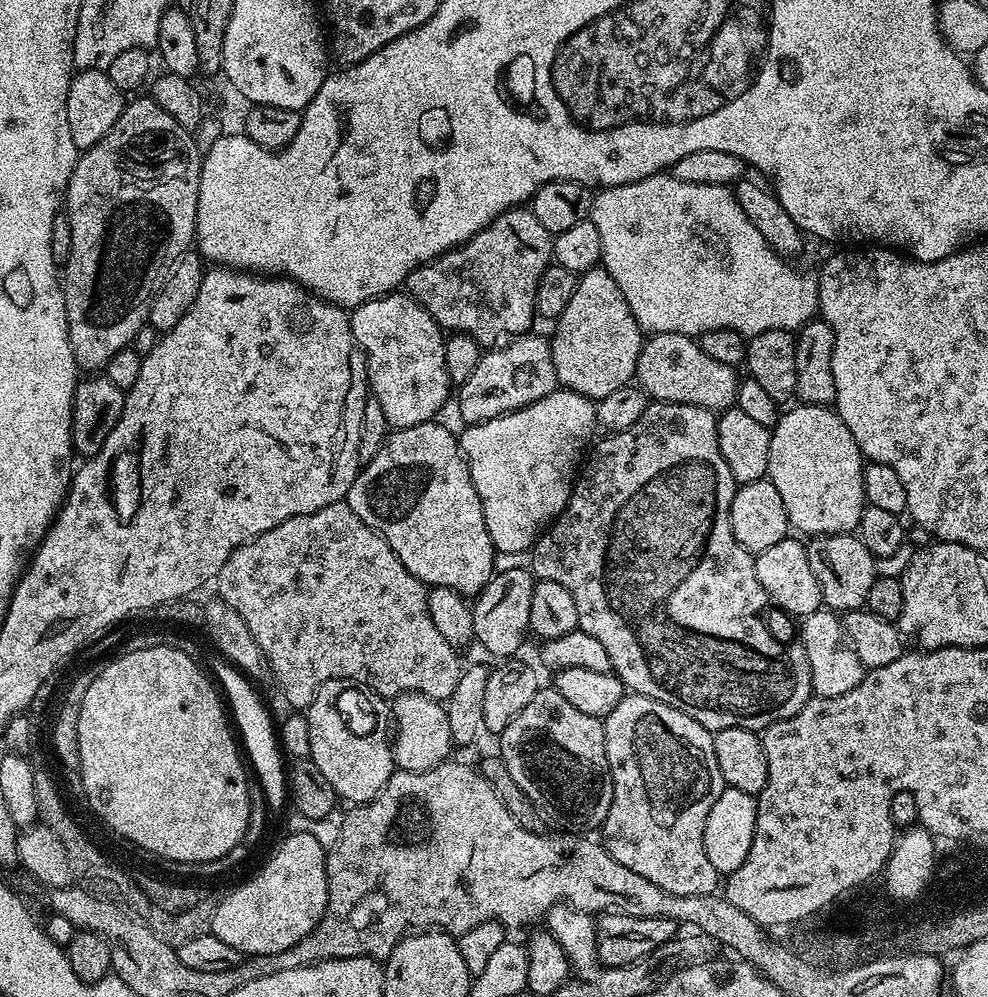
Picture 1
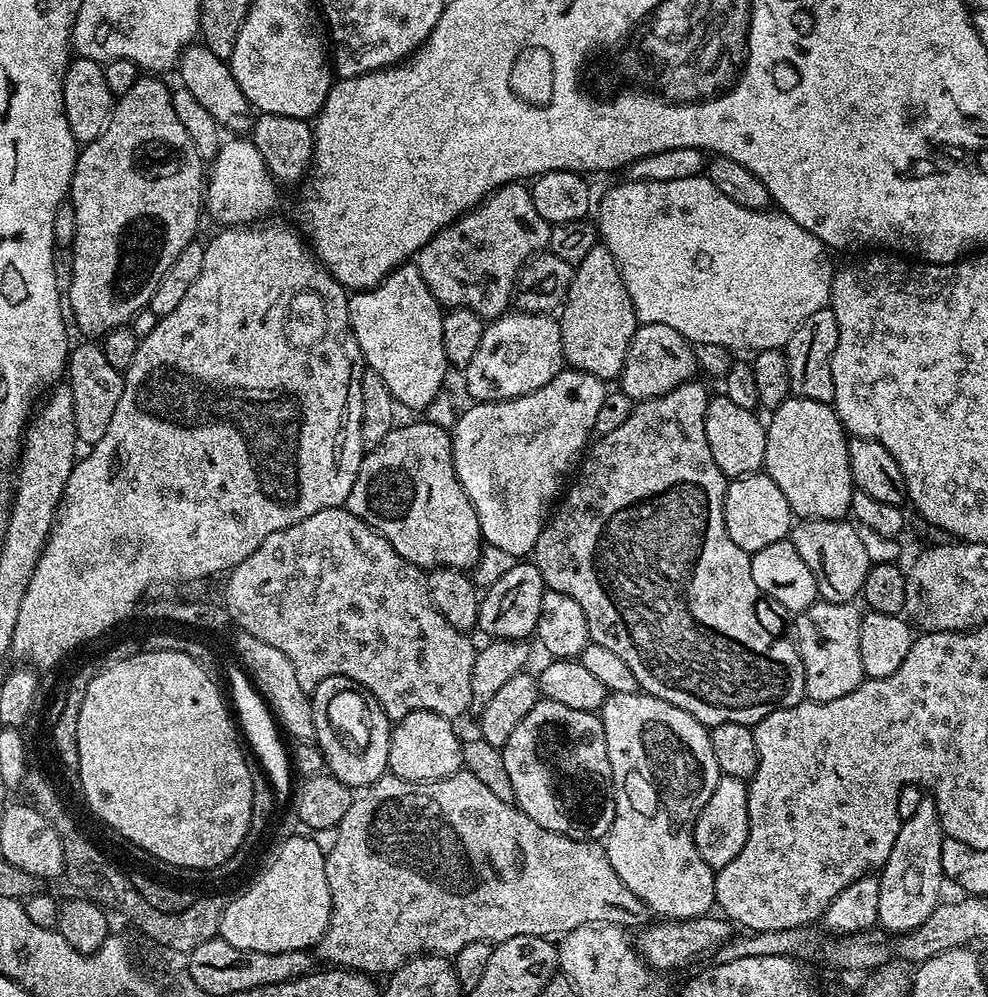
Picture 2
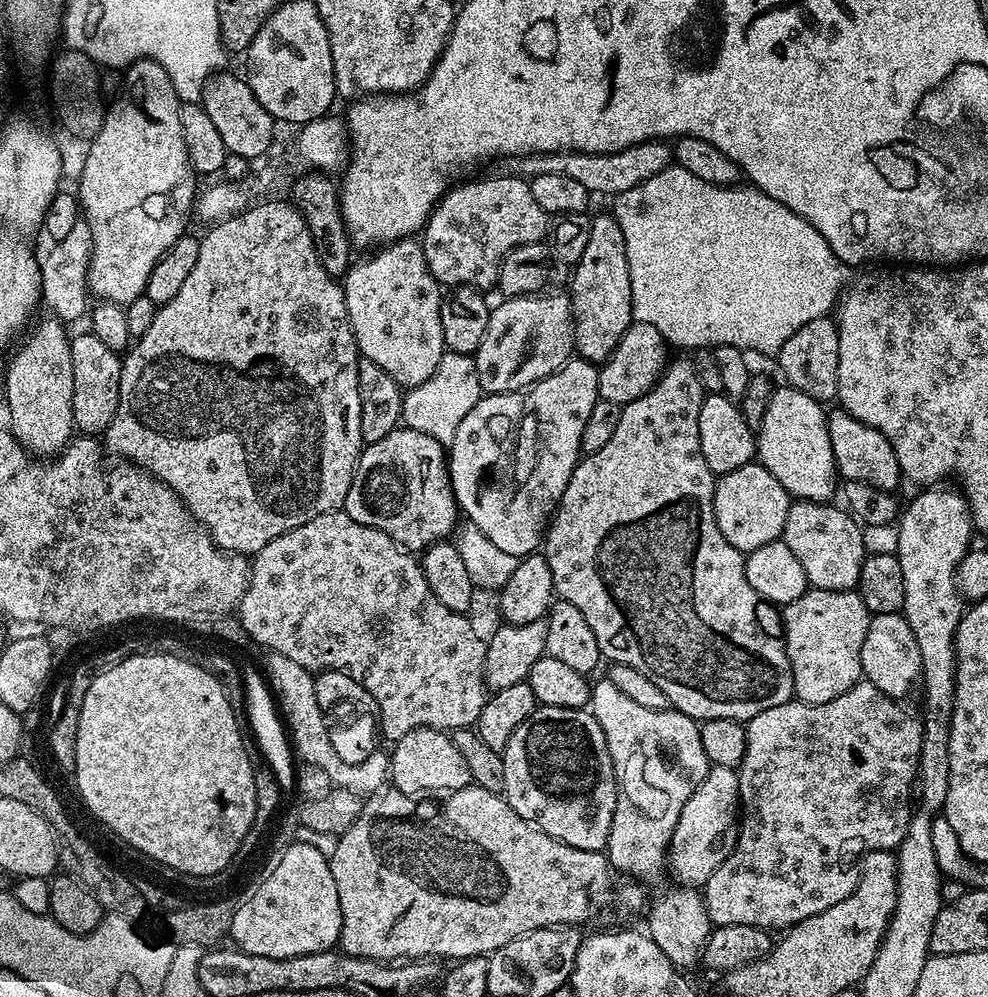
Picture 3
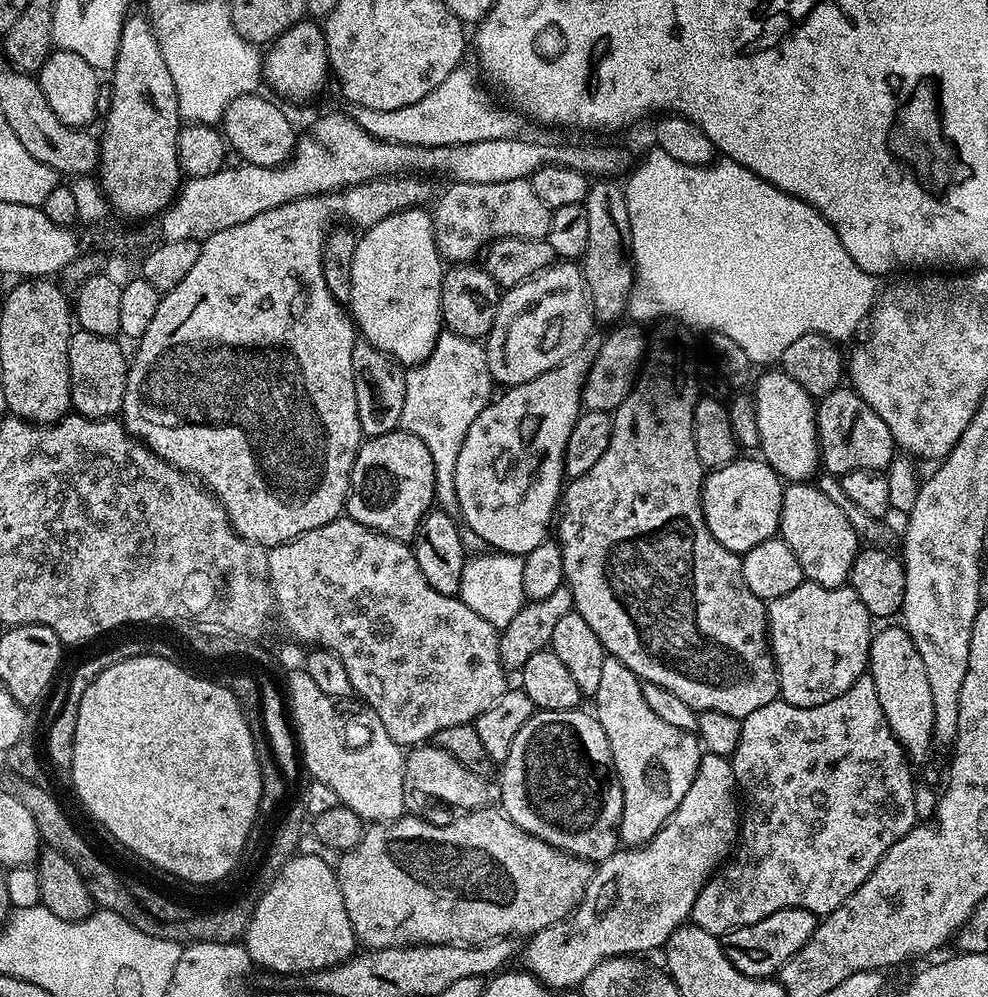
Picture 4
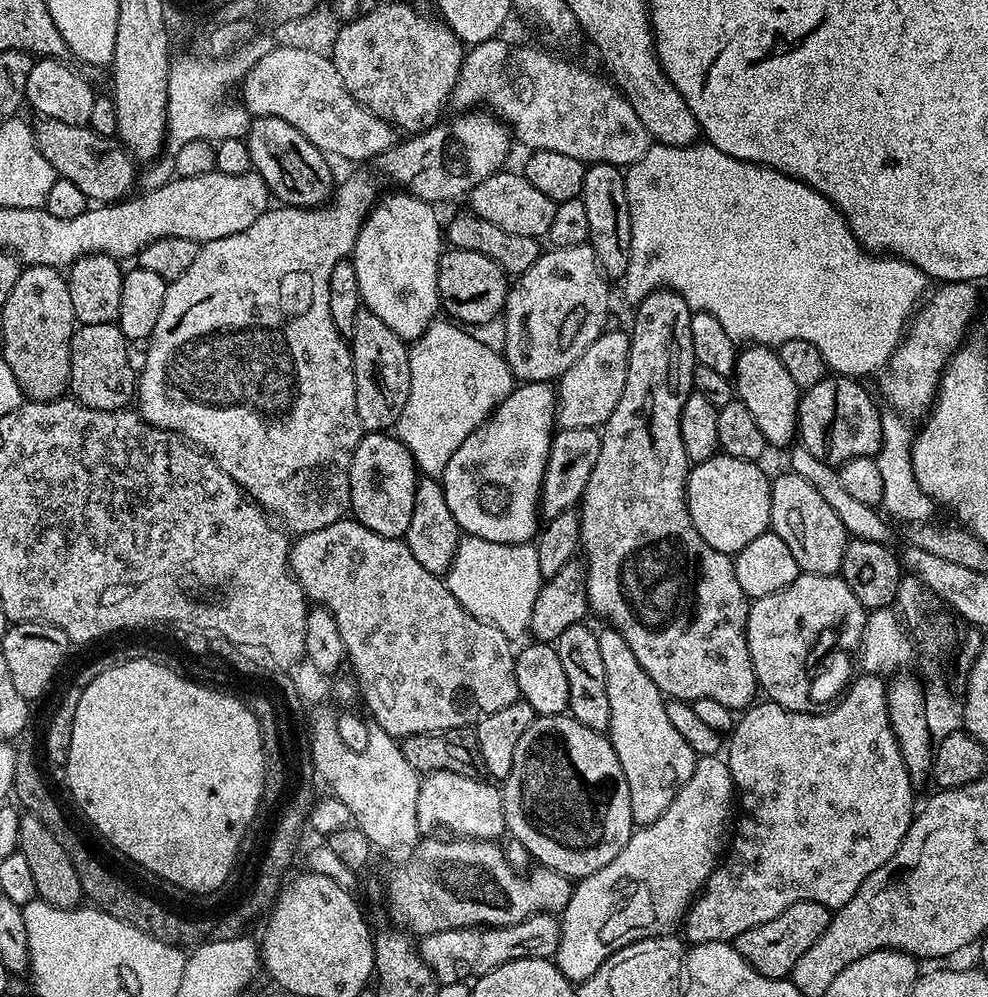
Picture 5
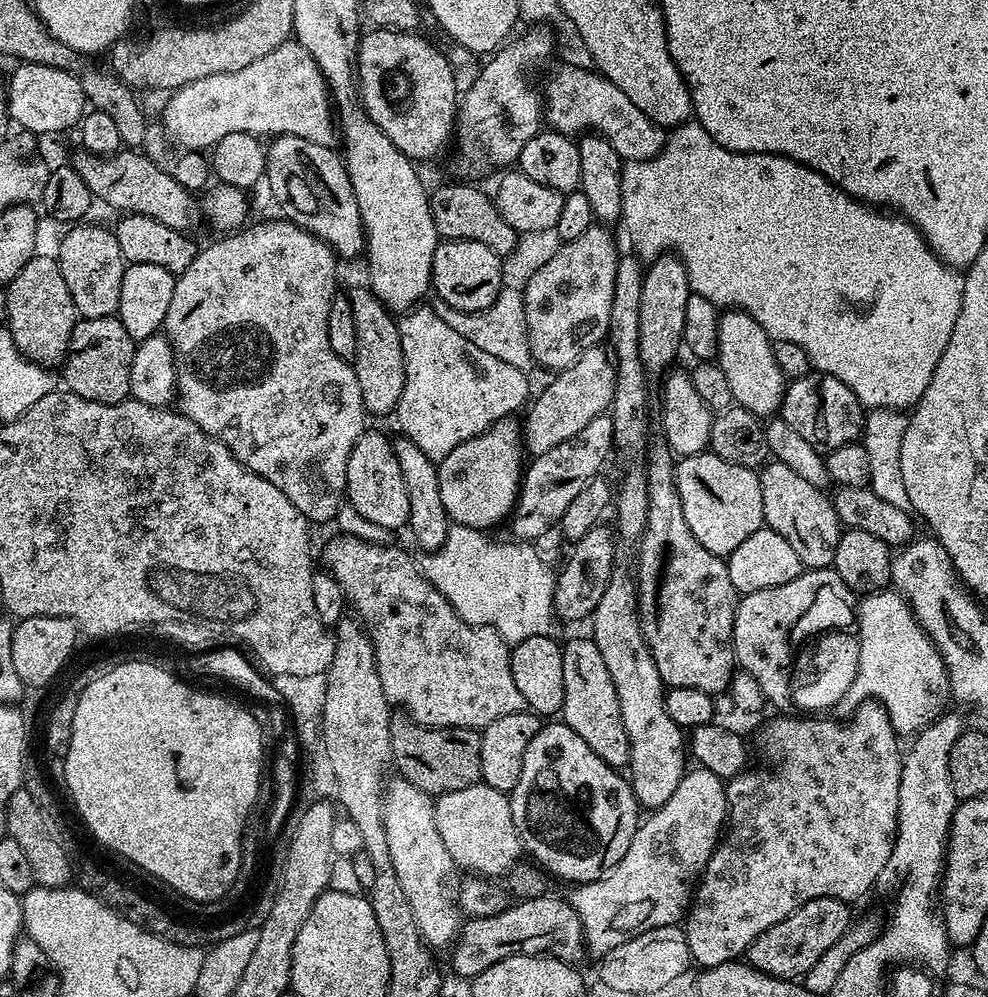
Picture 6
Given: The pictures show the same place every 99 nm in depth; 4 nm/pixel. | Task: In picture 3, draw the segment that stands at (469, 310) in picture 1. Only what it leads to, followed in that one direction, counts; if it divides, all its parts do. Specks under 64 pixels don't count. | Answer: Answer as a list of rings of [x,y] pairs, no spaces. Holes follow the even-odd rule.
[[[493,174],[489,180],[472,180],[469,184],[459,184],[449,187],[440,197],[440,203],[430,213],[428,223],[422,229],[426,266],[430,266],[430,274],[442,286],[465,284],[471,288],[488,290],[491,284],[493,287],[499,281],[500,267],[510,250],[541,243],[549,235],[550,214],[538,206],[532,185],[523,176]]]

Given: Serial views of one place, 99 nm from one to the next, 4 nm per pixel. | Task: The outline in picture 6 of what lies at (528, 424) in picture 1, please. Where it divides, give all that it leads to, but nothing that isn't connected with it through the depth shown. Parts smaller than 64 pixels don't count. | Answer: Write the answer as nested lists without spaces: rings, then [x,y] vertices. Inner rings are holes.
[[[515,419],[499,420],[481,436],[454,446],[444,460],[439,461],[442,506],[452,524],[489,530],[511,517],[516,499],[520,497],[522,473],[526,467],[526,449],[522,443],[522,428]]]

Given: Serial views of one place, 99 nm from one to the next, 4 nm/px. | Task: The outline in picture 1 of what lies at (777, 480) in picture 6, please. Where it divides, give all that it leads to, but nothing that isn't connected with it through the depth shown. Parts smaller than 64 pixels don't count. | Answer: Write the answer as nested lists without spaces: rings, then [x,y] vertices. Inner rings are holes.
[[[843,532],[833,536],[814,536],[807,541],[806,547],[824,604],[837,614],[863,609],[868,602],[870,586],[874,586],[876,581],[877,557],[866,550],[859,535]]]

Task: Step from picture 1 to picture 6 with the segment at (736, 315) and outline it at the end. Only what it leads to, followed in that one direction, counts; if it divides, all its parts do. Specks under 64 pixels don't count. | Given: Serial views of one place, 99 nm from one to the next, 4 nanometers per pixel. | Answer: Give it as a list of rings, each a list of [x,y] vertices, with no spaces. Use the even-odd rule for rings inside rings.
[[[689,122],[681,124],[679,128],[671,129],[670,135],[665,139],[664,148],[660,153],[653,157],[652,160],[627,161],[621,167],[620,181],[622,182],[622,214],[620,220],[624,228],[628,231],[628,240],[632,243],[631,251],[635,253],[641,261],[651,262],[658,257],[665,255],[671,250],[675,255],[679,256],[680,261],[686,266],[686,274],[688,281],[692,287],[693,293],[702,298],[710,298],[710,302],[714,302],[717,309],[720,310],[739,310],[745,312],[758,322],[758,326],[762,326],[762,330],[766,330],[769,340],[781,340],[782,342],[795,342],[797,346],[802,346],[802,350],[806,350],[806,358],[810,358],[813,369],[818,372],[825,372],[834,378],[838,378],[838,382],[846,382],[846,386],[850,386],[850,390],[854,390],[854,394],[860,399],[860,403],[865,409],[874,408],[898,408],[901,410],[911,409],[922,398],[922,394],[926,390],[926,386],[930,386],[930,378],[934,374],[934,366],[938,366],[938,358],[942,358],[942,350],[946,350],[946,342],[950,342],[950,330],[954,330],[954,322],[958,322],[958,310],[962,310],[962,290],[964,289],[963,275],[957,269],[951,268],[949,264],[943,264],[940,259],[928,247],[924,236],[915,224],[911,224],[909,220],[905,220],[899,214],[893,214],[888,210],[877,210],[875,207],[869,206],[862,200],[855,200],[853,196],[848,196],[841,188],[836,187],[828,181],[822,174],[818,174],[814,170],[810,170],[807,164],[799,164],[796,160],[791,160],[789,156],[775,156],[774,154],[766,154],[765,152],[731,152],[722,146],[718,146],[718,142],[714,142],[714,138],[710,138],[710,134],[706,134],[706,130],[702,125]]]

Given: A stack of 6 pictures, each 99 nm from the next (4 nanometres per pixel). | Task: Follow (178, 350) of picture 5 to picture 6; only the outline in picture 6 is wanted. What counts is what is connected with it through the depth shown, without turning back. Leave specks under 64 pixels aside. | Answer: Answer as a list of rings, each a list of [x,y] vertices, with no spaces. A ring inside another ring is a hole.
[[[277,218],[277,220],[268,220],[265,224],[256,224],[245,226],[231,234],[221,235],[220,240],[216,240],[213,244],[208,244],[199,249],[194,258],[194,262],[190,262],[190,266],[185,272],[176,276],[176,285],[174,286],[174,298],[170,298],[170,310],[166,310],[166,318],[164,319],[163,335],[172,345],[173,358],[175,360],[176,370],[176,387],[175,387],[175,403],[178,405],[178,411],[184,416],[191,418],[199,428],[206,434],[210,434],[218,442],[225,444],[232,452],[234,458],[238,458],[238,462],[242,462],[242,466],[249,468],[254,474],[258,474],[262,478],[266,478],[270,482],[274,482],[274,486],[278,486],[278,490],[282,490],[286,494],[286,498],[290,498],[290,502],[294,502],[294,506],[298,506],[298,510],[310,522],[316,520],[328,520],[343,505],[346,500],[348,491],[348,483],[346,482],[346,466],[350,458],[350,450],[354,450],[354,446],[358,442],[358,438],[366,430],[366,413],[364,411],[364,403],[362,402],[362,390],[358,390],[358,378],[356,377],[356,369],[351,363],[342,358],[338,358],[338,354],[334,354],[334,350],[330,350],[330,338],[326,338],[326,318],[330,314],[330,306],[332,305],[333,296],[337,295],[336,288],[336,264],[338,265],[338,257],[332,248],[326,242],[322,242],[316,236],[311,236],[305,228],[299,228],[296,224],[292,224],[289,220]]]

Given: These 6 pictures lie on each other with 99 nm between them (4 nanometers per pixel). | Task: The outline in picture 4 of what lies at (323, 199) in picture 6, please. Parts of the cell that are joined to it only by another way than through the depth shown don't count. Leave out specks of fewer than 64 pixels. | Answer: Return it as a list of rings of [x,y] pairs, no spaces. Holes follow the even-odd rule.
[[[260,94],[234,98],[234,102],[230,102],[224,111],[222,131],[229,149],[233,153],[237,152],[245,164],[279,168],[292,157],[292,151],[296,149],[297,129],[292,129],[287,114],[278,105],[263,100]]]

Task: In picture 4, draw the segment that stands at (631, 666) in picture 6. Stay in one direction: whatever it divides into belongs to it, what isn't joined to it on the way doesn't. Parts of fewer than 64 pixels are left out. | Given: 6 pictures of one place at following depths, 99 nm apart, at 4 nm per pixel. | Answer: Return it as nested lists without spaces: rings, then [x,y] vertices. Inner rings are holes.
[[[605,655],[602,662],[600,685],[594,697],[594,715],[606,730],[606,738],[610,742],[610,754],[614,758],[616,773],[622,786],[622,818],[620,819],[620,843],[624,846],[643,846],[648,844],[658,830],[678,810],[678,802],[686,798],[686,790],[690,790],[690,782],[694,782],[694,774],[698,774],[698,766],[702,755],[702,745],[691,732],[678,730],[678,726],[669,726],[646,706],[646,698],[640,696],[642,681],[618,658]]]

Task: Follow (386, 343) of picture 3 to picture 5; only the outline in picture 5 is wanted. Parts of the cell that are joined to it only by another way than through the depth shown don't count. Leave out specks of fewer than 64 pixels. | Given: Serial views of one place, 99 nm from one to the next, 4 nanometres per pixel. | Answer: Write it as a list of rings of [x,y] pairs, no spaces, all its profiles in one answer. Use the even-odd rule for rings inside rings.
[[[392,190],[389,196],[381,195],[378,203],[364,220],[364,229],[358,234],[358,242],[351,254],[354,274],[358,274],[360,303],[369,308],[398,338],[405,342],[417,340],[437,319],[441,311],[438,294],[438,266],[442,251],[442,220],[436,217],[437,209],[419,200],[407,190]]]

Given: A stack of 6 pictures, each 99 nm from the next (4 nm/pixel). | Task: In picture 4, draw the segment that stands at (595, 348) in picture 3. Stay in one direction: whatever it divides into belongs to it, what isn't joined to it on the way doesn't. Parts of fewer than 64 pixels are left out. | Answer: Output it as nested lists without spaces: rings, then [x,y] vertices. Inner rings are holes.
[[[597,179],[589,187],[583,206],[586,219],[590,222],[590,238],[586,241],[586,250],[582,257],[582,271],[592,315],[597,321],[619,321],[619,316],[625,315],[628,296],[632,293],[632,239],[624,189],[615,179]]]

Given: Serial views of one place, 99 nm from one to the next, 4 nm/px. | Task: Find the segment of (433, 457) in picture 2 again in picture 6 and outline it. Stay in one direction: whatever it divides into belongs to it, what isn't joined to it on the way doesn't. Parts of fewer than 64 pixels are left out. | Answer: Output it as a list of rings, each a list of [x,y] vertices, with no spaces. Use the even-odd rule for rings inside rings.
[[[365,430],[358,438],[354,450],[350,450],[350,458],[346,466],[347,503],[364,520],[369,520],[376,528],[404,528],[410,514],[410,498],[406,498],[406,482],[402,482],[402,470],[398,467],[398,458],[394,458],[392,440],[380,432]]]

